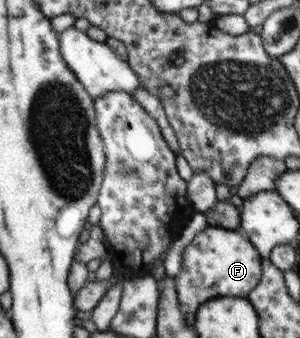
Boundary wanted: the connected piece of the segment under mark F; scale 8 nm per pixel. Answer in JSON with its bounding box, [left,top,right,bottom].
[175,226,263,314]

